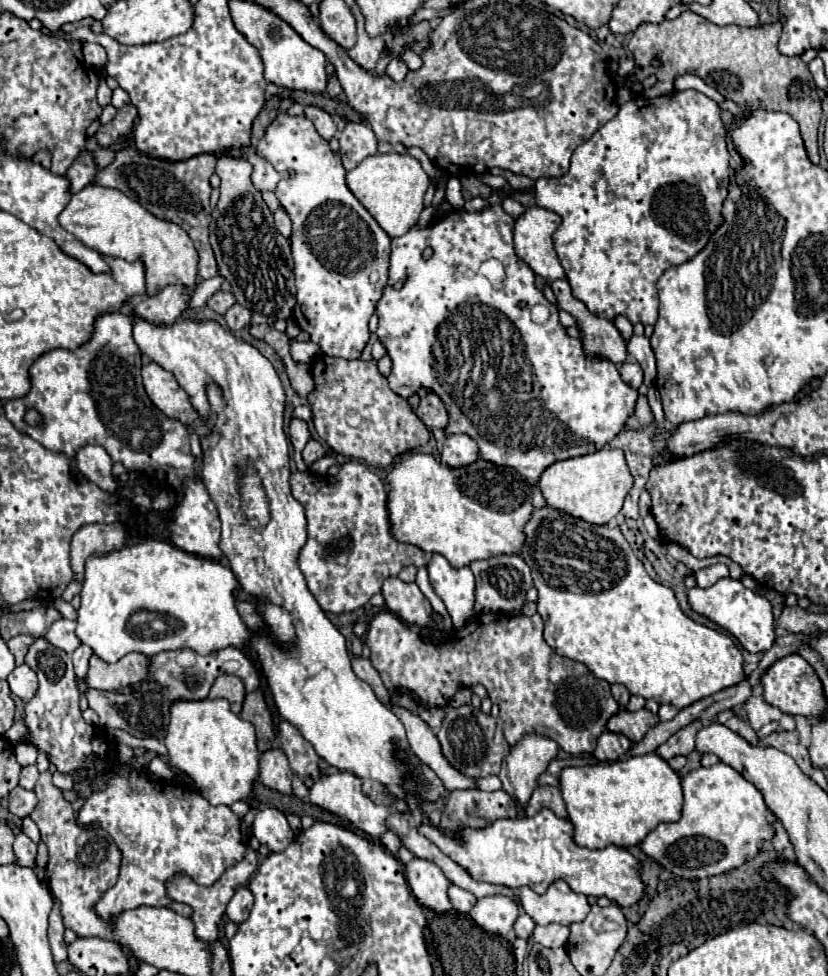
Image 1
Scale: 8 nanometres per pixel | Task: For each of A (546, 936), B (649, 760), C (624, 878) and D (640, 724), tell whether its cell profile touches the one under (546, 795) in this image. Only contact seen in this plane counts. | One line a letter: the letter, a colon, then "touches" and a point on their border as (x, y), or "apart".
A: apart
B: touches (563, 801)
C: touches (551, 811)
D: apart

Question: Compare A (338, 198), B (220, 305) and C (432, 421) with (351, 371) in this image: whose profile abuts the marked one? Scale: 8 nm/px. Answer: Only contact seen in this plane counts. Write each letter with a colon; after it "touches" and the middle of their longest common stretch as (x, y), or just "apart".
A: touches (338, 356)
B: apart
C: touches (423, 422)

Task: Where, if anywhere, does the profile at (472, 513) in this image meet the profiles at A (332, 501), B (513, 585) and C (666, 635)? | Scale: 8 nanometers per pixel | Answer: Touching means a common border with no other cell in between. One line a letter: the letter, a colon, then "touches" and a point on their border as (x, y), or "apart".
A: touches (395, 537)
B: touches (492, 557)
C: touches (524, 533)

